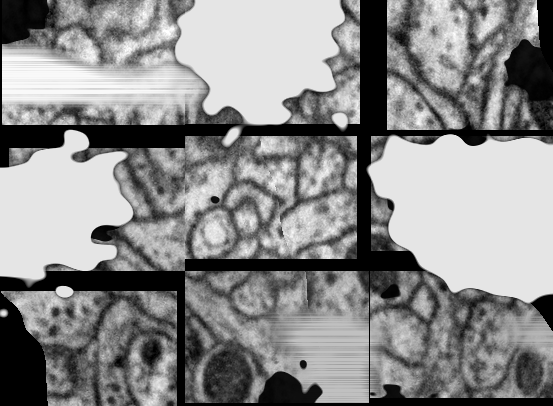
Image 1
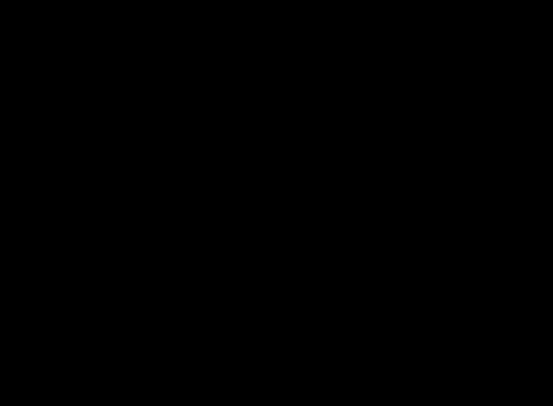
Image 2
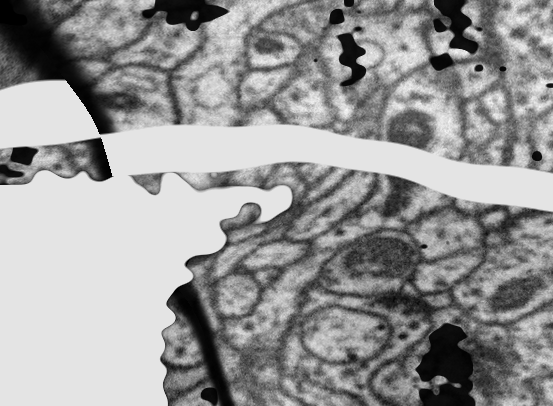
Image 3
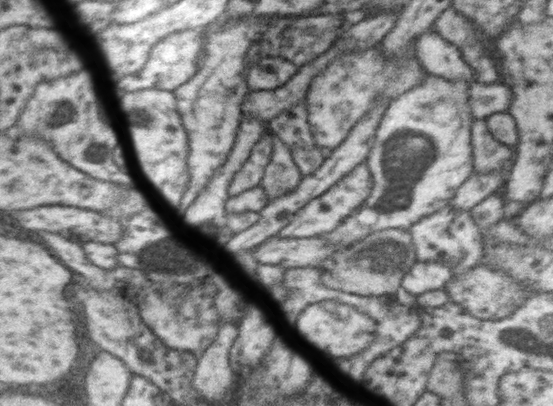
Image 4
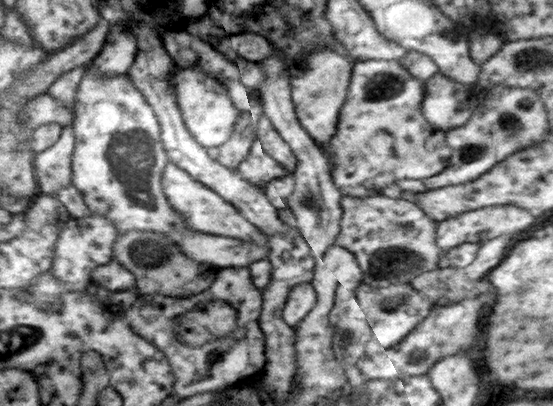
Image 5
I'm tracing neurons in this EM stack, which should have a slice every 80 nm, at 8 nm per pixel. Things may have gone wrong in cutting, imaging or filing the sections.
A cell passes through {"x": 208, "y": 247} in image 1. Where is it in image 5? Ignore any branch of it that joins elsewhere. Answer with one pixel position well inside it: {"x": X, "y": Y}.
{"x": 302, "y": 299}

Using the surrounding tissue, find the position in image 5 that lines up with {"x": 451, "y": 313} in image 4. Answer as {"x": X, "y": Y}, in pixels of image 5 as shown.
{"x": 83, "y": 309}

